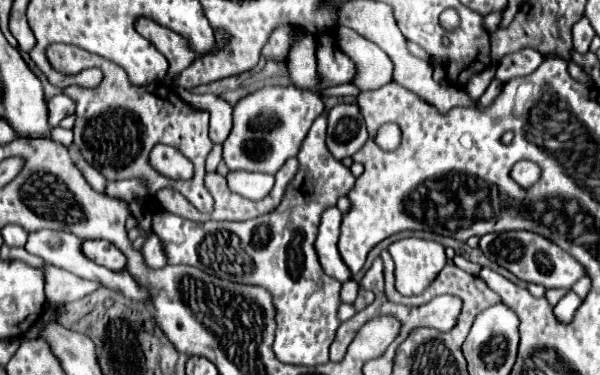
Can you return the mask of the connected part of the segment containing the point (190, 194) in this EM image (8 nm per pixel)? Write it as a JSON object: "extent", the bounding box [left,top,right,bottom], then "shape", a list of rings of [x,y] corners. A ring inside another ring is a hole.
{"extent":[46,44,214,212],"shape":[[[50,44],[46,48],[46,56],[52,67],[64,74],[74,75],[87,67],[93,67],[96,60],[96,68],[102,70],[104,80],[96,88],[80,88],[80,90],[64,90],[68,98],[76,104],[76,124],[74,124],[74,144],[82,152],[82,156],[98,168],[104,178],[108,180],[126,180],[136,178],[144,180],[150,194],[158,192],[160,188],[176,188],[182,196],[192,202],[192,206],[200,212],[212,212],[214,200],[204,186],[206,176],[206,156],[212,150],[212,142],[208,138],[208,118],[210,114],[206,110],[196,110],[190,104],[186,104],[176,92],[172,92],[164,84],[146,84],[146,86],[134,86],[126,72],[114,64],[108,62],[102,56],[90,54],[78,46],[68,44]],[[154,144],[168,144],[180,150],[192,164],[194,164],[194,176],[190,180],[170,180],[160,176],[150,164],[148,154]]]}

